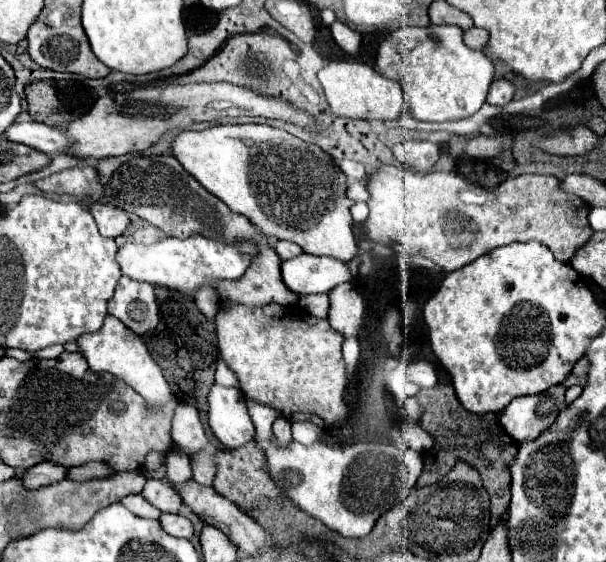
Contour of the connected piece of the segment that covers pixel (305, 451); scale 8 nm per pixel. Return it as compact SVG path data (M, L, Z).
M248 402L248 412L256 426L254 442L266 454L266 472L274 484L286 492L284 496L302 512L324 522L342 536L366 536L382 512L408 496L422 472L422 458L418 452L410 448L400 450L392 444L358 442L350 446L330 446L316 442L304 446L292 440L290 446L276 446L272 432L274 410Z

